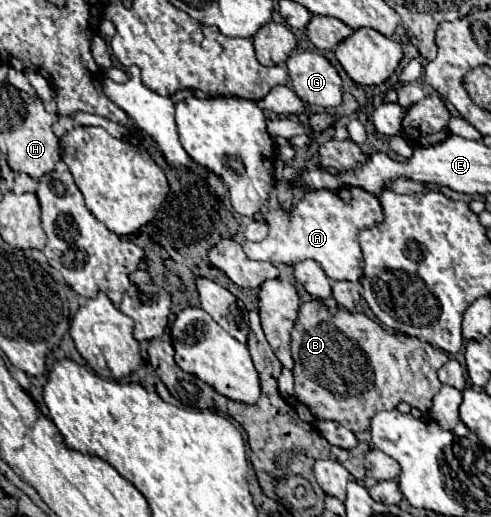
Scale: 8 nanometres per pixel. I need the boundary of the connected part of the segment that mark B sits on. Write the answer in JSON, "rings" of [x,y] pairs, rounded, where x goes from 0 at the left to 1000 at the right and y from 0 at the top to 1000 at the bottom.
{"rings":[[[648,578],[611,594],[595,636],[595,691],[603,702],[599,764],[627,783],[644,810],[688,814],[721,838],[749,830],[762,799],[807,791],[815,776],[868,799],[900,749],[888,725],[896,702],[912,698],[900,679],[872,663],[786,640],[737,605],[721,609],[692,594],[668,594]]]}

